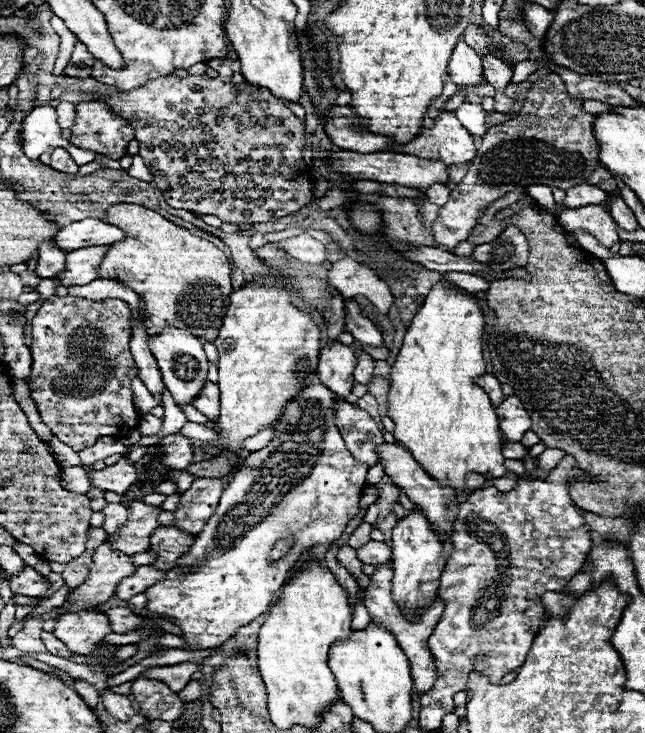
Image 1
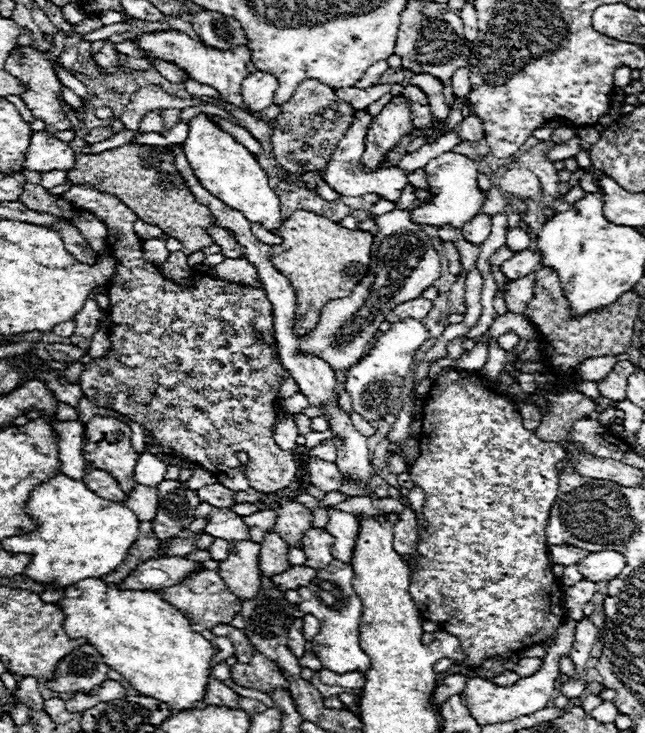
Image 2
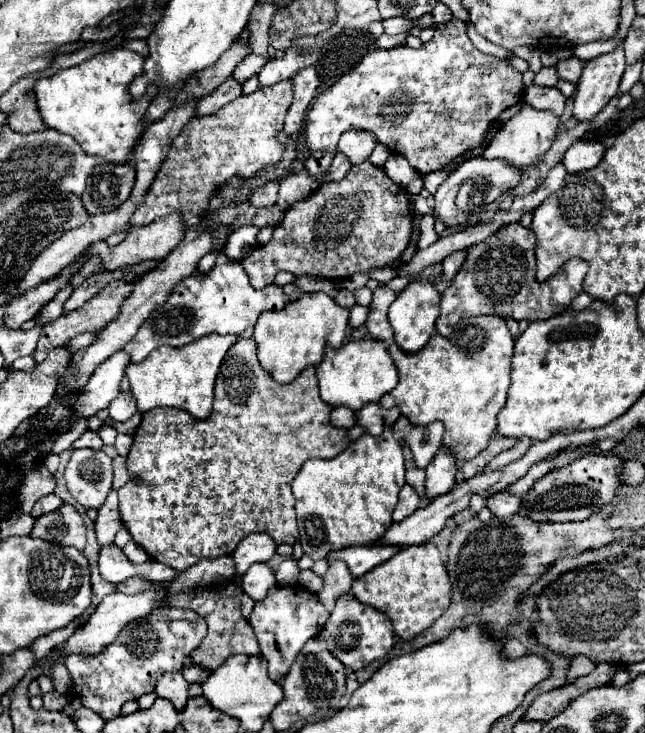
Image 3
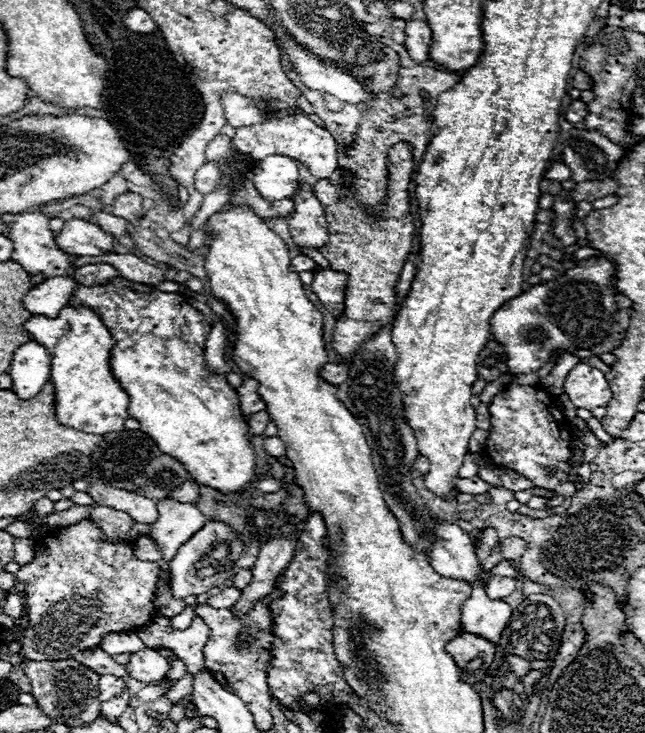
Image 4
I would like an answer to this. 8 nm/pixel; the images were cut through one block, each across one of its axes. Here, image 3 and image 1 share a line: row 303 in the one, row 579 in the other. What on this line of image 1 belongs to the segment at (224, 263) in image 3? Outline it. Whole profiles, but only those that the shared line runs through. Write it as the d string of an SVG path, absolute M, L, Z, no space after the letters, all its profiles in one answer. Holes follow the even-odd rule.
M308 384L300 394L284 406L284 412L274 424L276 436L272 442L256 452L250 452L242 466L232 474L222 500L216 508L216 516L208 520L204 530L198 534L188 556L178 560L178 566L166 572L166 578L146 590L150 612L166 614L176 618L184 632L186 650L216 648L232 638L242 626L264 614L276 592L288 580L290 570L296 562L308 558L310 548L316 544L332 544L338 540L348 522L358 514L358 500L366 486L368 464L360 464L346 450L344 440L334 426L334 392L324 384ZM292 538L292 548L276 560L270 560L270 552L278 540Z

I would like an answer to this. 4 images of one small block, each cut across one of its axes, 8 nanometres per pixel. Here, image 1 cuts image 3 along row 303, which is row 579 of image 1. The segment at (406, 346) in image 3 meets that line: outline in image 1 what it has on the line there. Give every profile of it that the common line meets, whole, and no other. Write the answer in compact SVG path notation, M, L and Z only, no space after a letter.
M414 508L408 516L398 520L398 524L392 530L392 554L394 600L400 604L400 608L408 608L408 616L416 616L420 608L426 608L436 598L440 576L446 566L444 544L430 528L424 510Z

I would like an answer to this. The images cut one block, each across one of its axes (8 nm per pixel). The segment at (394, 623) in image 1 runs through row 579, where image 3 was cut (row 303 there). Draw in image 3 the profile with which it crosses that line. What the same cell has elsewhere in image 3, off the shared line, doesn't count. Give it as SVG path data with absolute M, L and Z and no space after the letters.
M376 288L372 302L370 302L370 314L366 320L366 328L374 340L380 342L392 342L392 326L388 322L388 308L394 302L396 294L388 288Z

